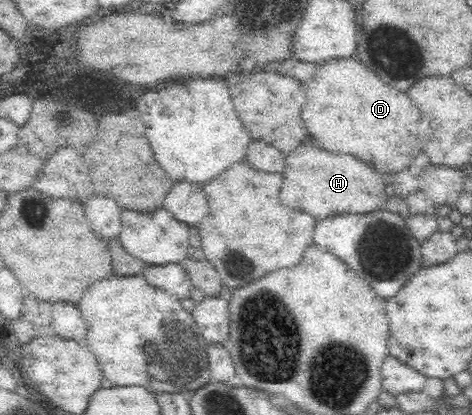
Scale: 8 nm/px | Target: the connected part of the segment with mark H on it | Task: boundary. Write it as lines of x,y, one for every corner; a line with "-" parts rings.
306,139
286,155
284,183
280,191
282,203
292,209
308,211
320,219
340,213
368,213
386,206
388,196
384,190
384,175
368,169
352,155
332,155
314,143
314,139

